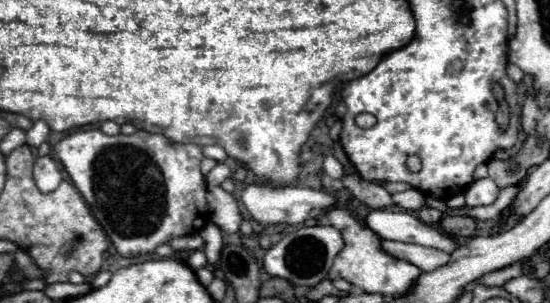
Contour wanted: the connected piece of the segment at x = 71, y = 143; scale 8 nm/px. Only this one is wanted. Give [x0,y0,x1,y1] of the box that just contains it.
[53,129,209,257]

